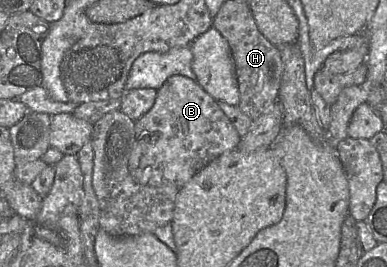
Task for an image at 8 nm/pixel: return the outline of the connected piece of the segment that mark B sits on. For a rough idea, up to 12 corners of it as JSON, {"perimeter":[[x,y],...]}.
{"perimeter":[[196,80],[135,122],[135,182],[179,188],[241,137]]}

